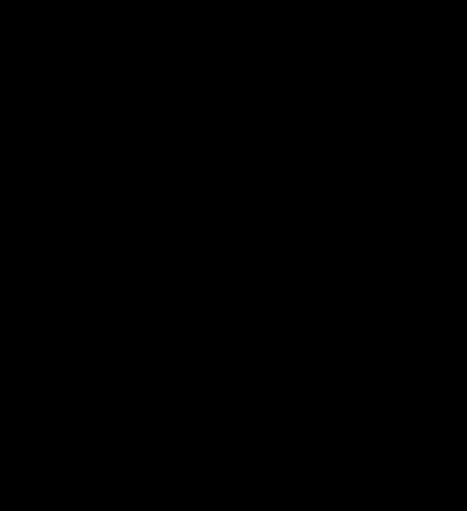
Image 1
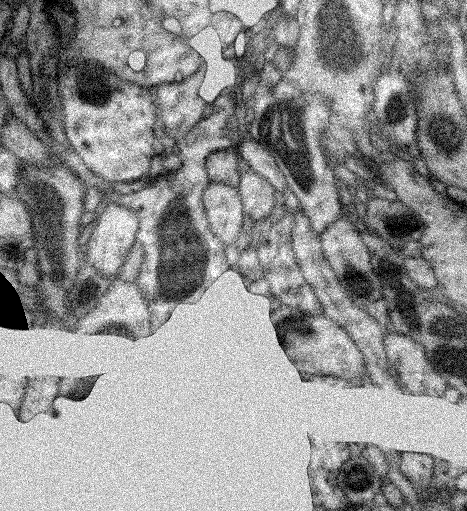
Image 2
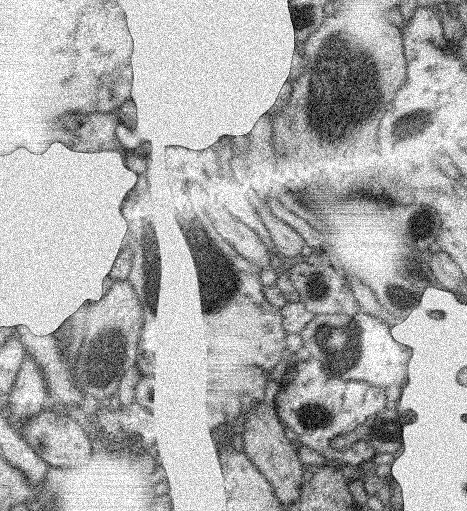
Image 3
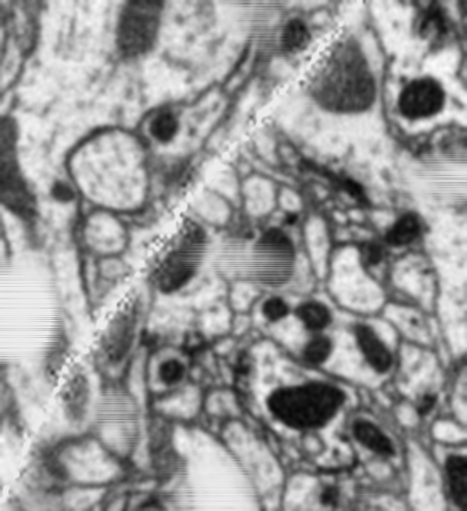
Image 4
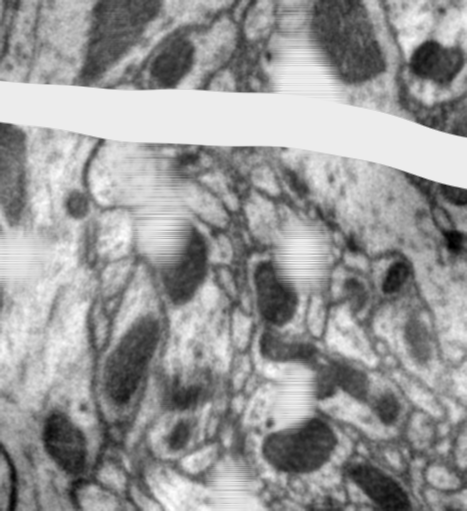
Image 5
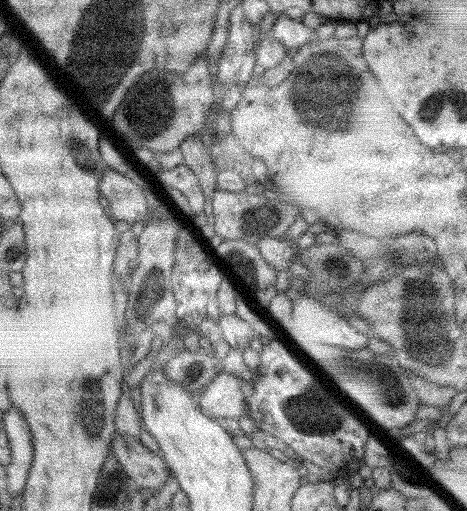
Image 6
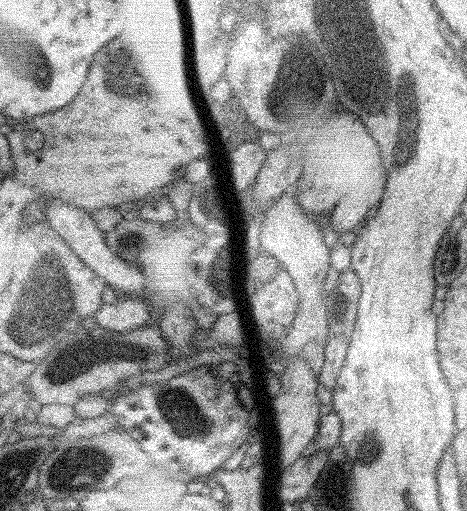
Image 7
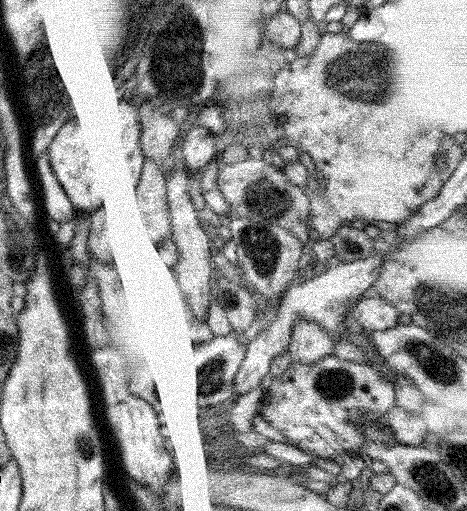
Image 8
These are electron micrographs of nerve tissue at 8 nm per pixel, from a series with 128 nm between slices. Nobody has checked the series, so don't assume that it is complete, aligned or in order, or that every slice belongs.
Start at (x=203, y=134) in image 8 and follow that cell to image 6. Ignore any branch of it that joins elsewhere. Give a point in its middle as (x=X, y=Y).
(x=182, y=178)

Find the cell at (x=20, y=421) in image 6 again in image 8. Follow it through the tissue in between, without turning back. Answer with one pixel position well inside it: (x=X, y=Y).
(x=0, y=509)

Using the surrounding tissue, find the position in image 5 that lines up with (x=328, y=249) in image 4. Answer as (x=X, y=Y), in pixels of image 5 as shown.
(x=325, y=298)

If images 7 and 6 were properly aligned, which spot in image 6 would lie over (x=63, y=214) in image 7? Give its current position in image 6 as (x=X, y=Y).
(x=404, y=242)

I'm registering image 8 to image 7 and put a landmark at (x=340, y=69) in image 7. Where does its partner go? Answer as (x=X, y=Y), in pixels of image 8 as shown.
(x=137, y=49)

